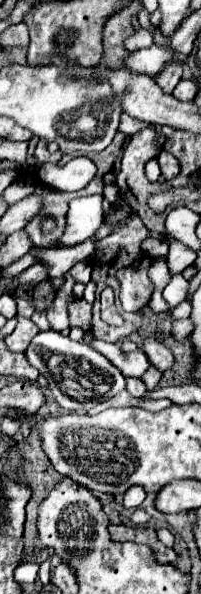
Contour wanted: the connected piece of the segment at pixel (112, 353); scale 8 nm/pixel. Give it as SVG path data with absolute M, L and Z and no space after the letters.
M93 339L89 345L95 351L99 351L101 355L105 355L125 377L141 377L151 367L147 355L141 349L125 353L119 347L119 343L105 343L105 341L97 341L97 339Z

